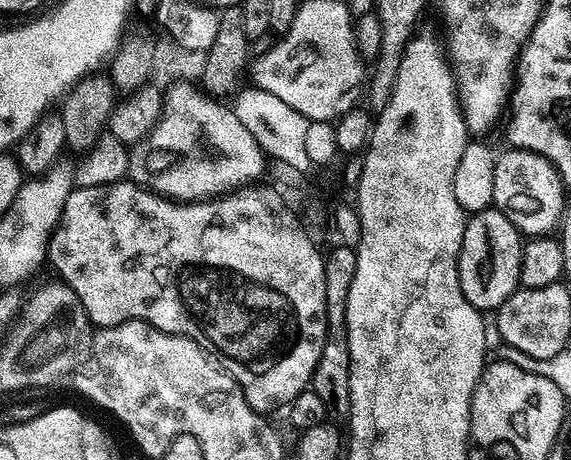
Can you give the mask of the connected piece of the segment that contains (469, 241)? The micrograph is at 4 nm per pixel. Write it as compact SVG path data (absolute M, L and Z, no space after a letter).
M493 206L467 219L458 251L458 277L464 298L468 298L474 308L496 310L520 287L523 243L524 237L518 227Z

